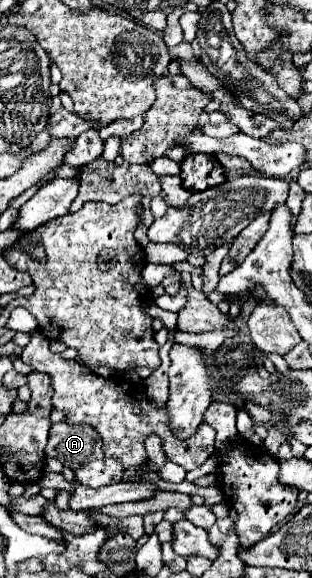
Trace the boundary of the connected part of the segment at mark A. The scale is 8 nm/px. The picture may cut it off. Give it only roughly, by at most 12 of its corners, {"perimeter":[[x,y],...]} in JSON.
{"perimeter":[[87,424],[51,426],[45,456],[71,470],[105,458]]}

